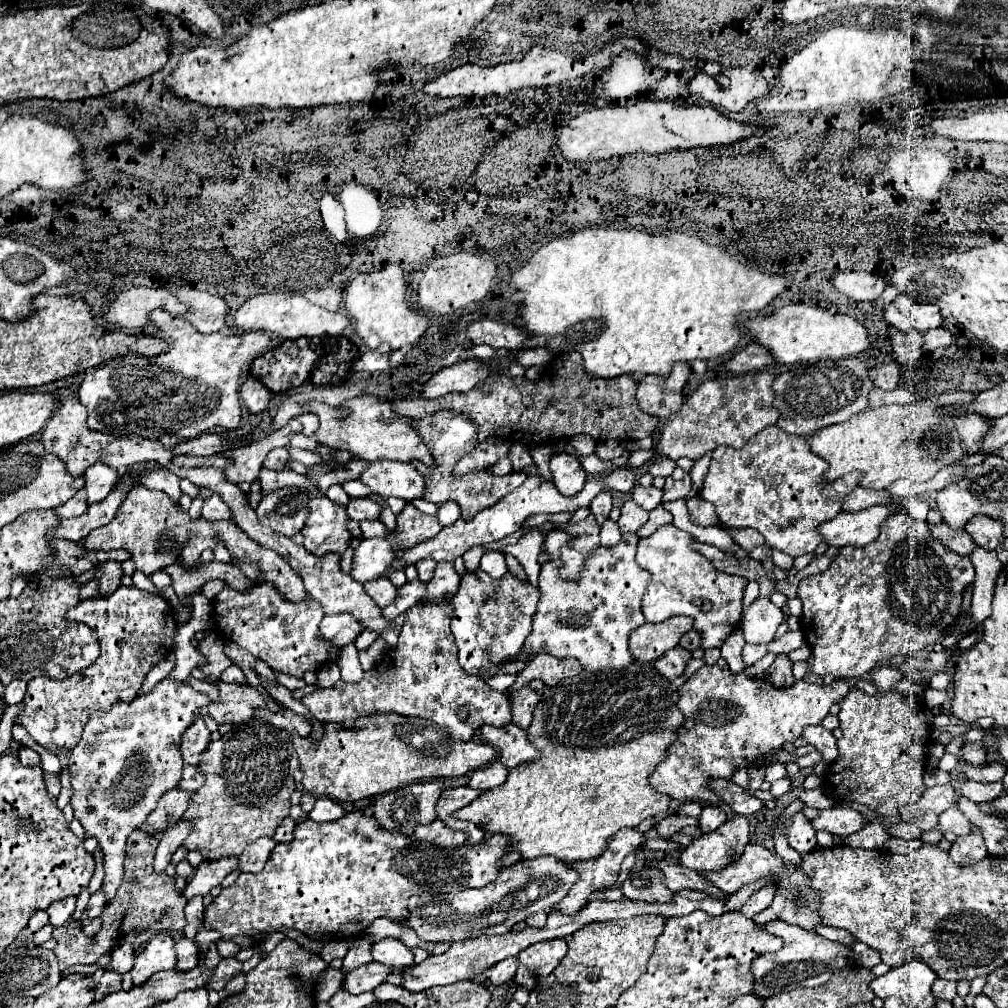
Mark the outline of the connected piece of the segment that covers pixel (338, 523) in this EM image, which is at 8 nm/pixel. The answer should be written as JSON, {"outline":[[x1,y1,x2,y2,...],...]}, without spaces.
{"outline":[[327,496,311,498,307,508,309,516,301,530,303,546,315,556,327,552,343,554,343,550,351,540,351,534,347,530,349,518,345,514,345,508,337,506]]}

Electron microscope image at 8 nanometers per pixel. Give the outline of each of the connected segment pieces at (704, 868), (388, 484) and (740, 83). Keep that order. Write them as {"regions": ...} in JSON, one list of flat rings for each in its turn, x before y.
{"regions":[[[733,818,701,838,695,838,677,856,677,864,689,870,699,870,701,874,721,872,725,866,735,862,745,844,749,842,749,822,747,818]],[[377,460,371,462,361,474,359,480,367,484,373,494,379,494,383,498,395,496,403,500,421,498,425,490,425,482,421,474,411,464,401,462,389,462,389,460]],[[727,68,721,72,729,78,729,86,721,86,715,78,701,72,689,84,689,94,695,94,707,106,727,112,741,112,747,104,769,94,769,84,747,68]]]}

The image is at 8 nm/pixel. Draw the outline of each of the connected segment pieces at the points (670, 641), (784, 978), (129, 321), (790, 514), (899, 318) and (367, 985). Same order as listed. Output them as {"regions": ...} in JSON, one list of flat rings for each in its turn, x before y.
{"regions":[[[673,616,659,624,643,624,633,630,629,638,629,650,639,662,653,662,667,650,679,644,681,636,693,628,689,616]],[[773,920,761,928,769,930,769,934,775,934,777,938,781,938,783,948,773,954,761,954,753,960,753,966,751,966,753,994,759,998,769,998,773,994,789,992,793,988,821,986,823,982,827,982,831,978,831,974,835,970,841,970,843,966,853,964,853,950,851,948,847,948,843,944,829,942,827,938,823,938,815,932,807,932,799,926,791,926,781,920]],[[131,288,115,298,103,314,111,326,125,330,147,326,147,314,151,310,165,310,173,314,185,312,185,306,167,290,157,288]],[[767,426,765,430,757,432,743,448,729,448,719,446,713,450,709,474,705,476,705,486,701,490,701,498,711,502,715,506,717,516,723,524,731,528,755,528,763,534,765,542,771,548,777,548,791,558,813,554,813,550,821,544,821,536,815,532,815,528,821,522,833,520,841,512,843,498,857,486,861,474,847,474,833,484,823,486,823,472,827,470,827,462,815,456,803,436,789,436,777,426]],[[897,296,885,310,885,320,889,326,899,330,927,332,941,326,941,314,937,306,915,306,909,296]],[[369,962,349,972,349,978,345,978,343,988,349,990,351,994,371,992,381,982,385,982,391,972,393,972,393,966,381,966,379,962]]]}

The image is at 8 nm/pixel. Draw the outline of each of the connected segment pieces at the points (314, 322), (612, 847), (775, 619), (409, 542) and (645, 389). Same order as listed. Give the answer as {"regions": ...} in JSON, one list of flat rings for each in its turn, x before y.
{"regions":[[[271,292,253,296,239,310,233,312,233,328,239,332,267,332,277,340,297,340,297,338,341,336,343,330,349,326,349,318,339,312,329,312,321,306,307,302,301,294,291,292]],[[621,828,613,838,609,838,607,848,603,850,603,854,601,854,599,858,571,864,571,868,579,874,579,880,571,886,569,894,555,904,555,910,557,910,557,912,563,912,563,914,575,914,577,910,581,910,581,906,585,906,585,902,589,900,589,894,591,894,593,890,601,888,601,886,611,886,611,884,615,884,615,882,617,882,617,876,619,876,619,870,621,870,621,862,625,860,627,854,631,854,633,850,637,850,641,844,643,844,643,834,637,832,637,828]],[[759,596,749,606,743,606,739,630,749,644,769,644,785,620,781,608,777,608,769,598]],[[407,504,403,508,401,514,397,514,397,526,395,530,391,530,385,538,391,542,393,552,401,552,407,548,413,548,415,544,435,538,441,532,441,524,437,522,435,516,423,514,417,508,413,508,411,504]],[[675,362,667,378,661,378,659,374,643,376,637,388,637,400,641,410,645,410,647,414,655,414,659,418,669,418,671,414,681,410,681,390,689,374,691,368,687,362]]]}

